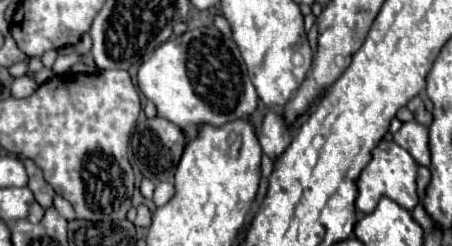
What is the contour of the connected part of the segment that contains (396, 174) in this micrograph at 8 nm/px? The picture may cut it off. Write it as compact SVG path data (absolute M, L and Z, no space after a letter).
M380 140L378 146L370 152L370 156L372 156L370 162L366 164L366 168L360 172L356 180L356 188L358 188L358 198L354 204L356 210L360 214L370 214L382 196L392 198L406 210L414 210L414 206L418 204L418 194L416 194L418 166L414 158L404 148L400 148L396 142L388 142L388 140Z

